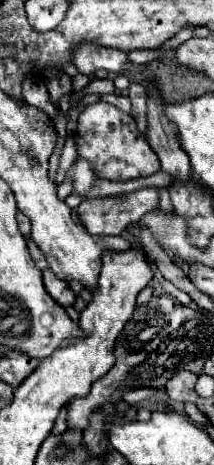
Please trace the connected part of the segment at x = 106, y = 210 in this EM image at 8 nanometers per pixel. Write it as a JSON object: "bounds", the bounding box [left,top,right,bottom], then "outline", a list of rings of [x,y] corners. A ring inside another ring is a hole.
{"bounds":[79,187,159,235],"outline":[[[147,187],[135,193],[105,199],[87,199],[79,205],[81,223],[91,235],[121,235],[129,223],[137,223],[149,209],[159,207],[159,189]]]}

